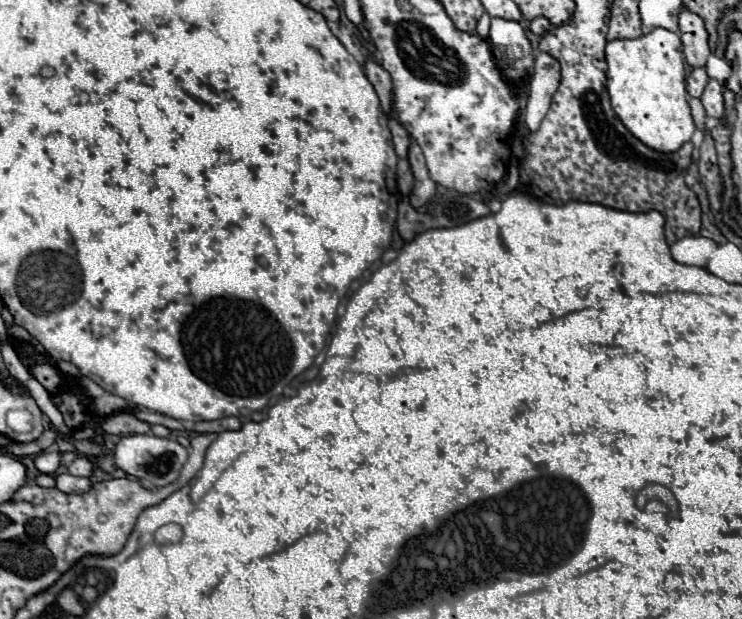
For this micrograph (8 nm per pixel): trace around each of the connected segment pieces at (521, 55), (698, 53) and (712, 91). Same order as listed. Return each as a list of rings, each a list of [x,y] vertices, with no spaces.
[[[494,17],[488,41],[490,45],[506,45],[504,53],[512,63],[504,69],[504,75],[512,81],[522,81],[528,75],[528,69],[534,65],[534,53],[520,23]]]
[[[682,9],[680,13],[680,39],[684,45],[684,55],[686,55],[688,65],[704,67],[710,55],[708,35],[706,35],[702,19],[698,19],[698,15],[686,9]]]
[[[708,79],[706,83],[706,89],[700,97],[704,109],[706,109],[706,115],[708,117],[722,117],[724,115],[724,101],[722,101],[722,85],[716,81],[716,79]]]

